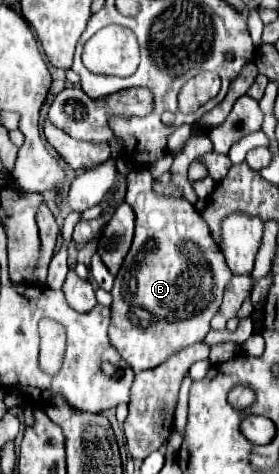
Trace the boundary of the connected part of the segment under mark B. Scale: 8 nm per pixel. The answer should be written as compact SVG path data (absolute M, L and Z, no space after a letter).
M136 166L126 176L126 202L136 214L136 234L128 256L114 280L112 288L112 320L110 320L110 342L120 352L120 356L132 366L134 372L146 368L156 368L166 362L174 352L190 344L202 342L210 330L210 320L222 304L224 286L230 282L232 272L226 266L222 250L214 244L206 222L202 222L200 212L186 198L166 198L154 194L152 174L148 168Z

